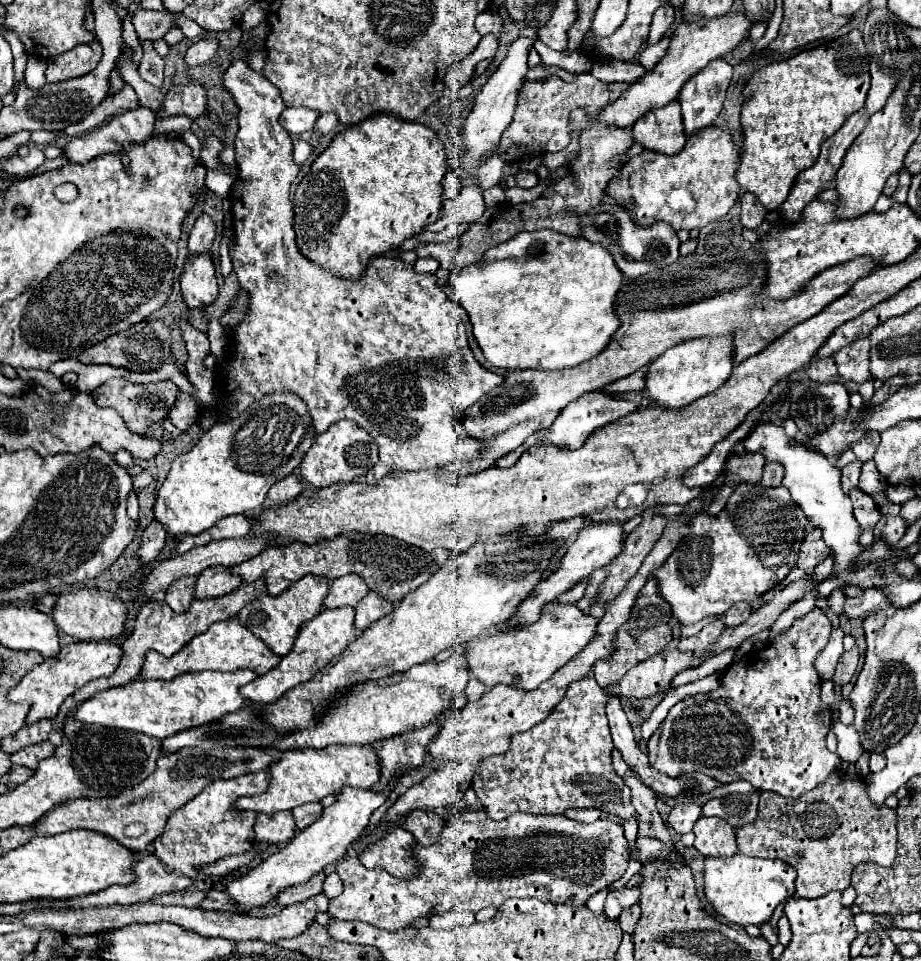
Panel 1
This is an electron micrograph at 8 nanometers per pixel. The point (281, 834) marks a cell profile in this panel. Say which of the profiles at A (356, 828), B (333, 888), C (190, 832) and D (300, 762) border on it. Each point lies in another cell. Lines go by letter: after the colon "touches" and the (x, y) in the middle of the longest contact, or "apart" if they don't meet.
A: touches (290, 840)
B: apart
C: touches (253, 828)
D: touches (274, 812)

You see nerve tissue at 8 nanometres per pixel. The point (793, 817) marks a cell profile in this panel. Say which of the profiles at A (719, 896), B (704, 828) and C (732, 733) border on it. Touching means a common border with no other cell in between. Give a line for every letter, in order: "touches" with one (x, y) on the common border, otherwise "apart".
A: touches (778, 859)
B: touches (736, 841)
C: touches (803, 793)

